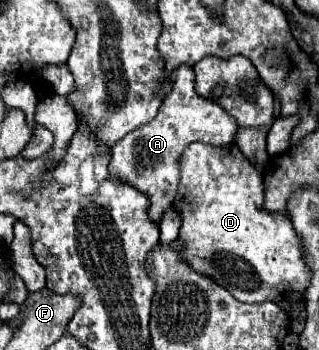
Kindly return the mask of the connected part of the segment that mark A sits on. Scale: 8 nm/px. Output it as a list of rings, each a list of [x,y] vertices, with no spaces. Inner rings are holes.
[[[189,65],[177,67],[177,71],[171,73],[171,83],[173,89],[161,103],[157,117],[137,131],[125,135],[125,139],[121,139],[117,147],[111,149],[113,155],[109,161],[111,177],[129,183],[149,199],[147,213],[155,225],[161,223],[163,213],[173,205],[179,183],[177,157],[181,151],[193,141],[203,141],[209,145],[233,145],[239,129],[237,121],[231,119],[221,105],[197,95],[195,75]]]

